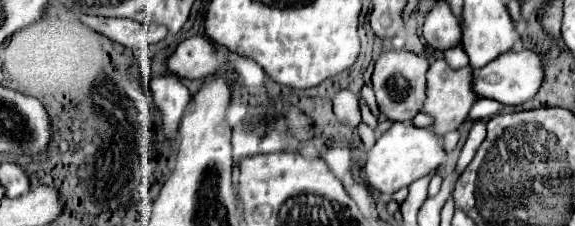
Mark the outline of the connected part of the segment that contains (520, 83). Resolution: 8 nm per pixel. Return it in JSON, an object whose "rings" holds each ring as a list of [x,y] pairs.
{"rings":[[[531,50],[507,52],[505,56],[499,56],[487,66],[475,70],[475,92],[481,98],[493,98],[509,106],[517,106],[531,100],[539,92],[541,82],[543,82],[543,62]]]}

